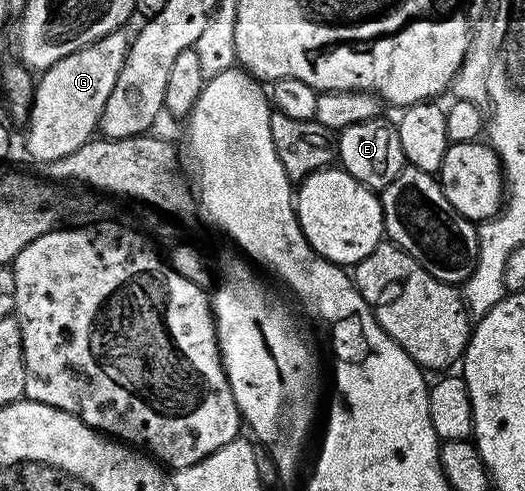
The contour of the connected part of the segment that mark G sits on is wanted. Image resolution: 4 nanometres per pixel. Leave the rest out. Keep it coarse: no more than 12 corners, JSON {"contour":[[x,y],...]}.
{"contour":[[120,28],[38,75],[27,154],[61,160],[99,130]]}

